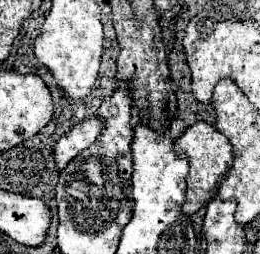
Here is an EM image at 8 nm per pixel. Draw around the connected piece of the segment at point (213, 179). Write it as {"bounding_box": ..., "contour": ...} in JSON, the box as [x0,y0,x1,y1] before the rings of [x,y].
{"bounding_box":[174,121,232,213],"contour":[[[198,121],[194,125],[190,125],[174,143],[176,153],[180,157],[188,159],[190,165],[190,173],[186,177],[186,203],[182,205],[182,213],[196,213],[198,209],[206,207],[216,191],[218,191],[218,183],[222,181],[224,173],[230,169],[232,163],[232,147],[228,143],[228,139],[214,127],[208,125],[206,121]]]}

